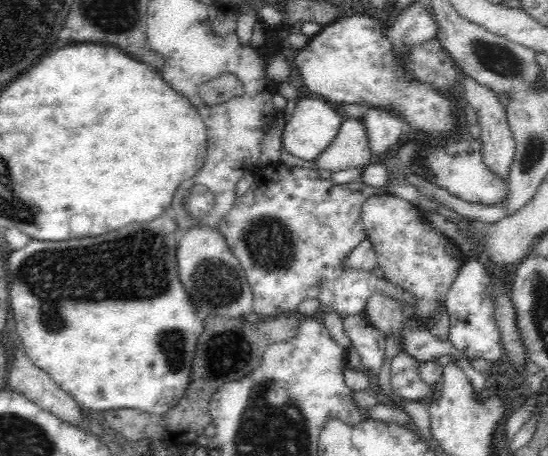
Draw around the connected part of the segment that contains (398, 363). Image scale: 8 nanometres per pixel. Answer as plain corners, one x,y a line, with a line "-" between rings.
401,350
390,363
390,390
401,400
421,401
430,393
418,371
419,361

